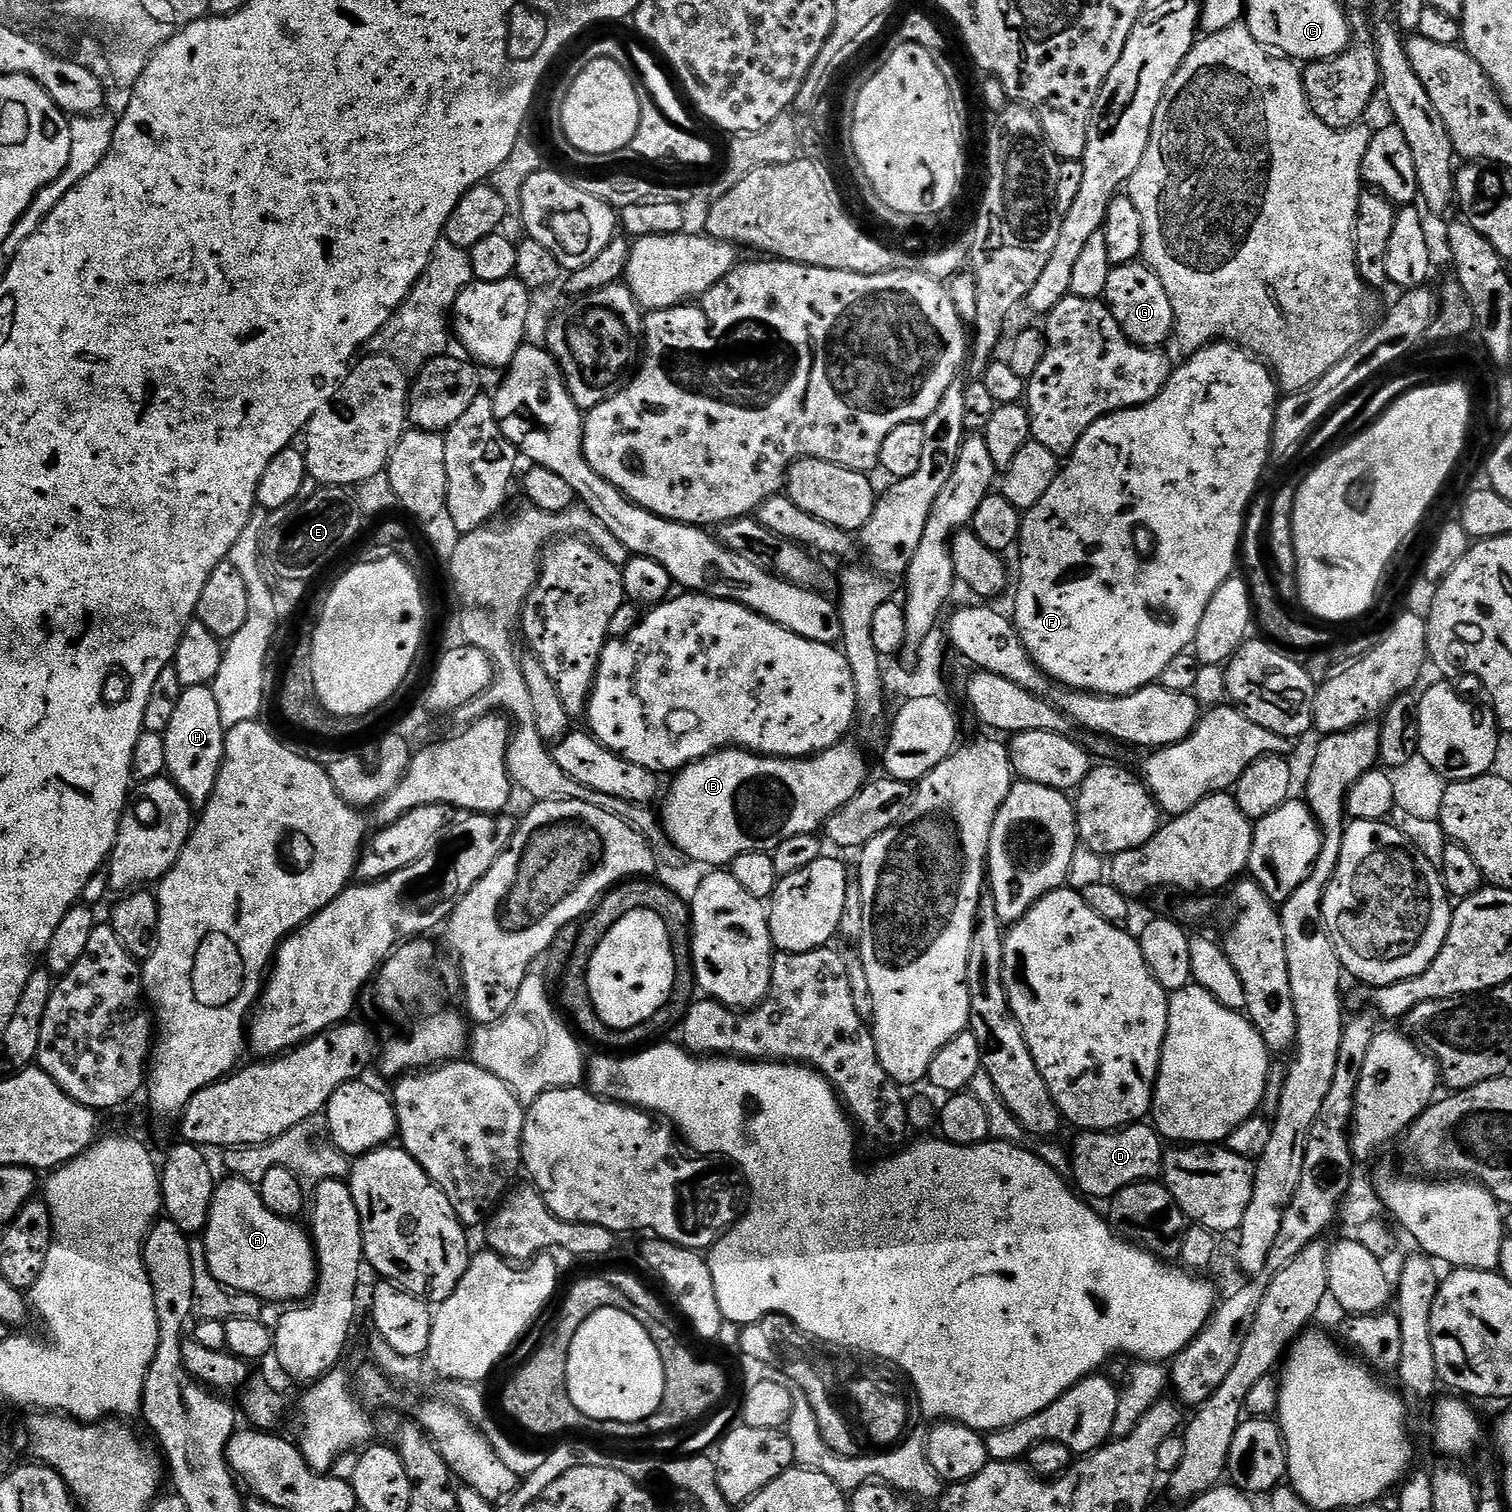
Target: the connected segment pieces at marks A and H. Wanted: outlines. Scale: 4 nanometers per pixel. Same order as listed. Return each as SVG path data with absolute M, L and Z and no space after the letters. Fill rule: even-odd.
M237 1178L220 1180L212 1194L208 1224L202 1233L204 1249L212 1277L225 1288L246 1296L268 1300L304 1302L316 1291L316 1250L311 1235L296 1225L295 1219L274 1214L262 1202L260 1189L255 1184Z
M203 684L185 688L170 726L166 726L162 735L166 742L167 775L178 786L178 790L182 790L193 809L203 809L214 790L214 782L218 782L218 770L224 761L225 731L218 714L218 701L211 687Z

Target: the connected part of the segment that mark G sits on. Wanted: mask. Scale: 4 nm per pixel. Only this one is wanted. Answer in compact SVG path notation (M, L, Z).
M1133 262L1115 265L1110 278L1106 278L1106 290L1102 299L1114 314L1118 326L1141 348L1159 349L1168 339L1173 339L1175 318L1166 286L1158 282L1147 264Z

